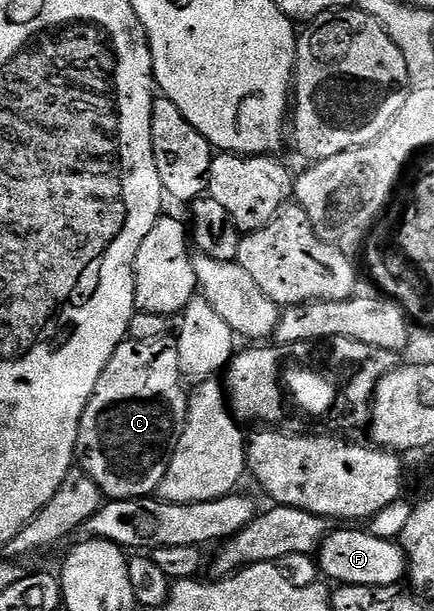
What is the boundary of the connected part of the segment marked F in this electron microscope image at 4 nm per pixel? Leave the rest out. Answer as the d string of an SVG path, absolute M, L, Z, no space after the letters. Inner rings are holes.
M341 526L325 538L319 549L322 574L337 580L333 582L338 585L354 584L368 588L392 589L393 584L399 583L400 580L402 583L407 576L407 565L400 543L375 537L368 530L360 532L357 528L360 527Z

